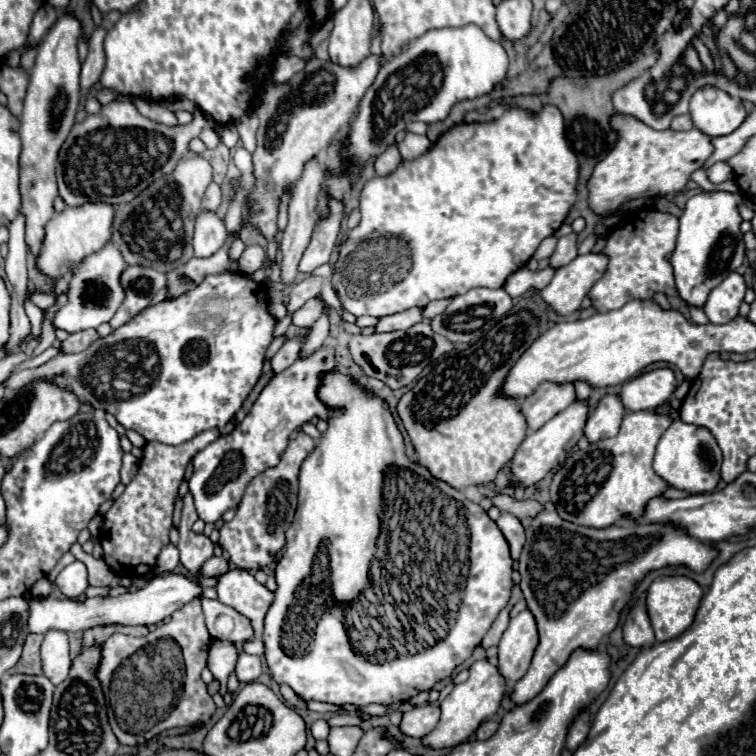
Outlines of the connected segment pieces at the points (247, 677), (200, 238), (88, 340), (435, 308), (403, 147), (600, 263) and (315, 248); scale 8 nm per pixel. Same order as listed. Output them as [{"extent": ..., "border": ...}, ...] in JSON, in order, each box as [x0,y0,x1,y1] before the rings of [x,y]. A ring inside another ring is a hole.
[{"extent":[236,654,262,684],"border":[[[240,654],[238,656],[238,664],[236,664],[236,674],[238,674],[238,680],[242,684],[248,684],[248,682],[256,682],[258,676],[262,674],[262,664],[260,664],[260,658],[258,656],[250,656],[250,654]]]},{"extent":[194,212,226,258],"border":[[[200,212],[194,230],[194,256],[204,258],[216,254],[226,240],[226,228],[222,218],[214,212]]]},{"extent":[60,330,98,354],"border":[[[82,330],[82,332],[74,332],[70,334],[64,342],[60,342],[60,352],[64,354],[76,354],[86,350],[90,344],[94,344],[98,340],[98,332],[96,330]]]},{"extent":[424,298,452,320],"border":[[[448,298],[448,300],[434,300],[434,302],[430,302],[426,308],[424,308],[424,318],[426,320],[430,320],[430,318],[434,318],[434,316],[438,316],[448,304],[450,304],[450,300],[452,298]]]},{"extent":[398,132,432,160],"border":[[[408,132],[406,138],[398,144],[398,150],[400,150],[400,154],[402,154],[404,160],[414,160],[420,154],[424,154],[430,148],[430,144],[432,142],[426,136],[418,136],[418,134]]]},{"extent":[542,252,608,314],"border":[[[590,252],[584,256],[576,256],[570,264],[560,266],[550,280],[550,284],[542,290],[542,298],[560,314],[572,314],[580,308],[582,298],[588,294],[592,284],[600,280],[604,268],[608,266],[608,256],[602,252]]]},{"extent":[298,200,344,274],"border":[[[330,200],[330,216],[324,220],[318,220],[312,240],[298,264],[300,272],[310,274],[314,268],[326,264],[330,260],[336,236],[338,236],[338,228],[340,228],[340,220],[342,220],[342,210],[344,204],[338,200]]]}]

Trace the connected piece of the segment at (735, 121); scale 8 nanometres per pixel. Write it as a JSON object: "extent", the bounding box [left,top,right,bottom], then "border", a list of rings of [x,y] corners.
{"extent":[690,86,746,136],"border":[[[704,86],[700,90],[694,92],[694,96],[690,98],[690,116],[694,120],[694,126],[698,130],[702,130],[708,136],[724,136],[734,132],[746,118],[746,110],[742,106],[742,102],[738,98],[732,98],[730,94],[726,94],[724,90],[712,88],[712,86]]]}

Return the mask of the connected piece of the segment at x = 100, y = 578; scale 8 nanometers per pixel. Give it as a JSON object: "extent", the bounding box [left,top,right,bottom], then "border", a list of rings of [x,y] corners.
{"extent":[70,542,116,586],"border":[[[78,542],[70,548],[70,552],[86,564],[90,586],[112,586],[112,580],[116,578],[116,574],[106,566],[104,560],[96,560],[92,554],[86,554]]]}

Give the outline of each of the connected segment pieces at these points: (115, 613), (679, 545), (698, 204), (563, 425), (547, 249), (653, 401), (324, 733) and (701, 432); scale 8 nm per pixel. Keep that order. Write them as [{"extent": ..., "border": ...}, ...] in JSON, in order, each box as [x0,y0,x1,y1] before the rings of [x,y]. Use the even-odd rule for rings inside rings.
[{"extent":[28,556,230,634],"border":[[[212,556],[208,558],[200,572],[196,576],[186,576],[186,574],[178,574],[178,572],[166,572],[160,576],[154,576],[144,588],[136,590],[136,592],[126,592],[122,596],[110,598],[110,596],[102,596],[102,598],[88,598],[86,602],[78,602],[78,600],[68,600],[68,598],[30,598],[30,618],[28,618],[28,628],[30,632],[36,634],[44,634],[50,628],[58,628],[64,632],[76,632],[76,630],[88,630],[94,628],[98,624],[158,624],[164,618],[168,618],[174,610],[182,608],[184,604],[188,604],[194,598],[202,598],[202,578],[220,578],[224,576],[224,572],[230,570],[230,562],[222,556]]]},{"extent":[508,506,718,706],"border":[[[548,506],[526,528],[526,538],[528,540],[522,550],[520,566],[518,566],[520,588],[524,592],[528,608],[532,610],[536,618],[538,632],[540,632],[540,644],[534,652],[528,672],[518,682],[514,682],[512,694],[508,696],[518,706],[532,700],[548,684],[554,672],[566,664],[572,650],[580,646],[594,650],[602,644],[604,636],[616,628],[620,610],[628,604],[634,592],[634,586],[650,570],[658,570],[670,564],[684,564],[694,572],[702,572],[708,568],[708,564],[718,554],[710,544],[700,542],[670,524],[626,524],[624,522],[624,524],[614,524],[612,528],[588,528],[588,526],[578,526],[568,520],[562,520]]]},{"extent":[670,192,746,308],"border":[[[698,192],[694,194],[684,208],[684,214],[680,216],[680,232],[678,232],[678,244],[670,258],[674,266],[676,276],[676,288],[684,302],[702,308],[710,290],[716,288],[730,270],[736,270],[746,256],[746,246],[742,240],[740,224],[740,204],[742,194],[740,192]]]},{"extent":[512,400,588,486],"border":[[[574,400],[564,412],[558,412],[552,420],[548,420],[548,424],[544,424],[536,432],[530,432],[512,458],[514,482],[520,482],[522,486],[536,486],[554,466],[558,466],[566,458],[568,450],[572,450],[582,438],[586,416],[588,416],[588,402]]]},{"extent":[534,234,558,260],"border":[[[552,234],[552,236],[548,236],[548,238],[544,238],[544,240],[540,242],[540,246],[536,248],[534,258],[536,258],[536,260],[550,258],[550,256],[552,256],[552,252],[554,252],[554,248],[556,248],[556,242],[558,242],[558,238],[556,238],[554,234]]]},{"extent":[620,368,676,412],"border":[[[656,368],[628,380],[620,390],[626,412],[652,410],[664,404],[676,390],[676,378],[670,368]]]},{"extent":[310,720,330,740],"border":[[[316,720],[316,722],[312,724],[310,732],[312,732],[312,736],[314,736],[316,740],[326,740],[326,738],[328,738],[328,732],[330,732],[330,726],[328,726],[326,720]]]},{"extent":[654,420,722,494],"border":[[[674,420],[670,428],[662,434],[656,456],[654,456],[654,472],[672,488],[684,490],[688,494],[698,492],[712,492],[720,478],[720,464],[722,464],[722,452],[716,444],[716,438],[708,428],[686,424],[682,420]]]}]

